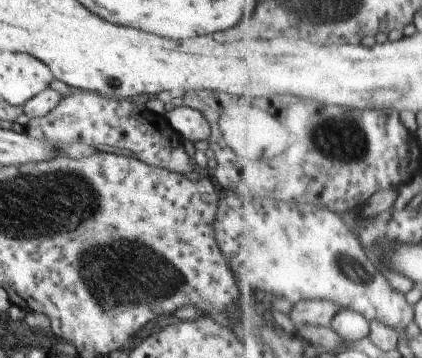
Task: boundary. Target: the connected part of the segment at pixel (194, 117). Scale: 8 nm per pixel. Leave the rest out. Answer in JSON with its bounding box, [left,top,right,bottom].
[164,104,208,147]

